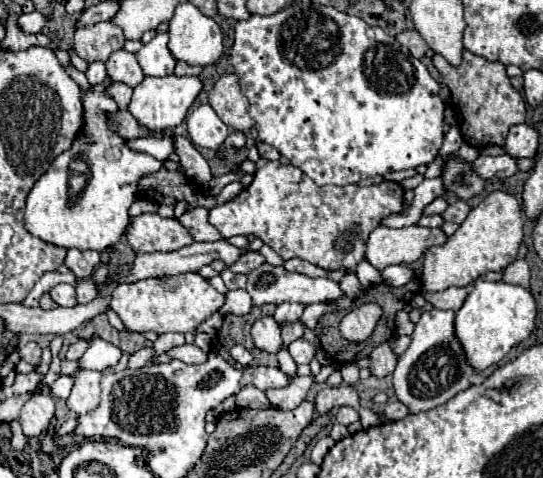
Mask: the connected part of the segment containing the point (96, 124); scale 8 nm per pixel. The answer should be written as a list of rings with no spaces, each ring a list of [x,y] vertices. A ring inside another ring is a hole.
[[[106,76],[102,84],[88,86],[88,90],[82,92],[82,104],[84,104],[84,124],[74,138],[72,146],[64,150],[60,156],[54,158],[52,166],[36,180],[32,186],[28,200],[26,200],[26,214],[24,214],[24,224],[28,232],[40,240],[52,242],[56,246],[64,248],[78,248],[78,250],[104,250],[114,246],[120,236],[126,232],[130,224],[128,208],[132,202],[138,198],[138,182],[144,176],[150,176],[162,168],[162,162],[144,154],[136,152],[126,146],[126,140],[108,126],[110,114],[118,112],[118,104],[114,102],[112,96],[106,94],[108,86],[112,84],[112,78]],[[80,178],[80,188],[72,188],[72,180]]]

